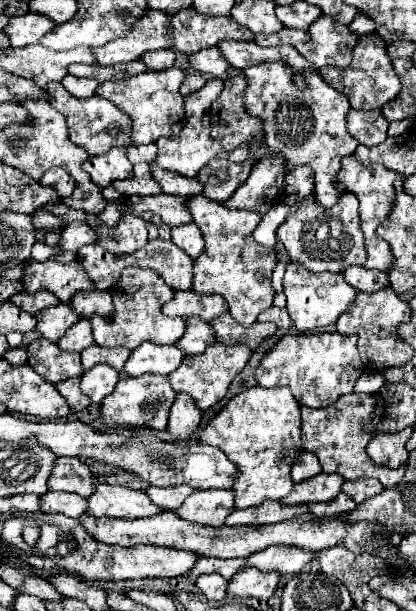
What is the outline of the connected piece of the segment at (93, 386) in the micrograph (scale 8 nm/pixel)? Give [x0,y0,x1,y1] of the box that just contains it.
[81,366,119,404]

